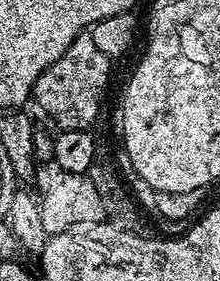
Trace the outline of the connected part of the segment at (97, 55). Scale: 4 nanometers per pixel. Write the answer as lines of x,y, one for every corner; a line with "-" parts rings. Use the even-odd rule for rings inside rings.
88,32
80,33
76,40
38,77
32,91
33,101
55,122
58,130
90,130
102,110
106,98
106,85
110,82
112,59
100,52

